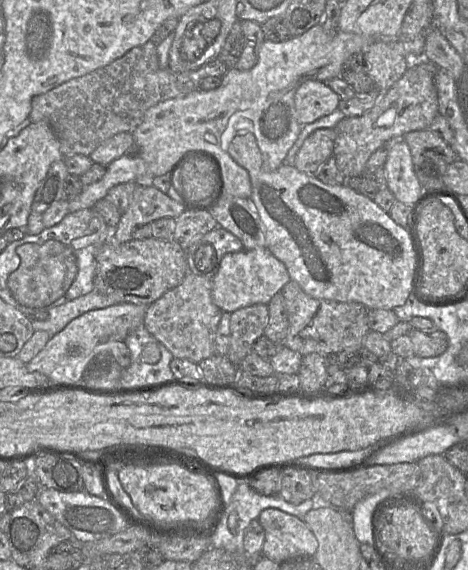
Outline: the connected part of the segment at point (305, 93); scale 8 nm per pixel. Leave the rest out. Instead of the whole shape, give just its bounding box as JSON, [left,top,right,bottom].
[294,80,340,126]

